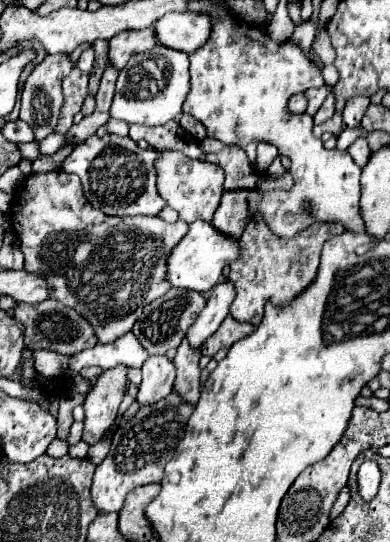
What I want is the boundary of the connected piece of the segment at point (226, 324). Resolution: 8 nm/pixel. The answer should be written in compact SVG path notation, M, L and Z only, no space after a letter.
M230 316L220 324L220 328L206 340L206 344L200 348L200 352L204 356L214 356L220 348L230 348L234 342L246 338L248 334L254 332L252 324L240 324L236 320L232 320Z

